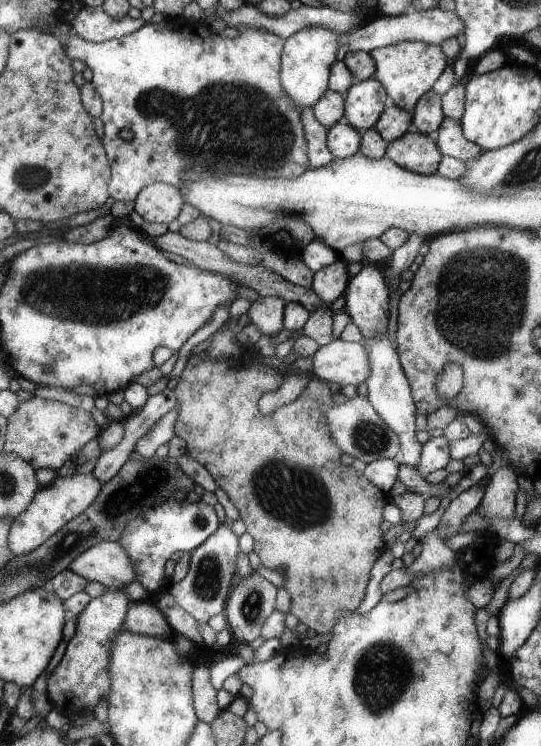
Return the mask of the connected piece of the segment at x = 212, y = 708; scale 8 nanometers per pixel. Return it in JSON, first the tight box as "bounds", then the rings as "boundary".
{"bounds":[193,664,221,724],"boundary":[[[206,664],[196,665],[197,670],[193,675],[193,700],[194,708],[198,714],[201,722],[206,724],[212,724],[218,716],[220,716],[221,710],[216,703],[217,690],[212,686],[210,682],[210,672]]]}

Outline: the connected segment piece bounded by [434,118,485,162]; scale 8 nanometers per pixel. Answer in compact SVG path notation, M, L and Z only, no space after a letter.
M445 118L434 135L438 148L445 153L445 156L466 162L476 160L485 151L481 148L481 145L474 144L465 136L459 120Z

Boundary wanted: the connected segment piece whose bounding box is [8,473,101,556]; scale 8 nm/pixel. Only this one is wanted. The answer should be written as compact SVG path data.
M92 473L58 476L50 486L40 488L33 503L12 521L8 533L8 546L12 550L12 555L28 554L36 550L40 544L44 544L48 538L54 536L62 526L91 506L100 490L101 484L92 476Z

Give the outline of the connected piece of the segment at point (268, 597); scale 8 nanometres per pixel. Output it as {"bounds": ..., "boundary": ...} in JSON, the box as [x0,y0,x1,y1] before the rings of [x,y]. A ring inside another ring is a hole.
{"bounds":[225,573,278,644],"boundary":[[[258,573],[242,578],[236,586],[230,589],[230,596],[226,600],[225,615],[227,630],[232,636],[232,642],[238,644],[252,644],[262,634],[262,626],[268,616],[274,612],[278,588]]]}

